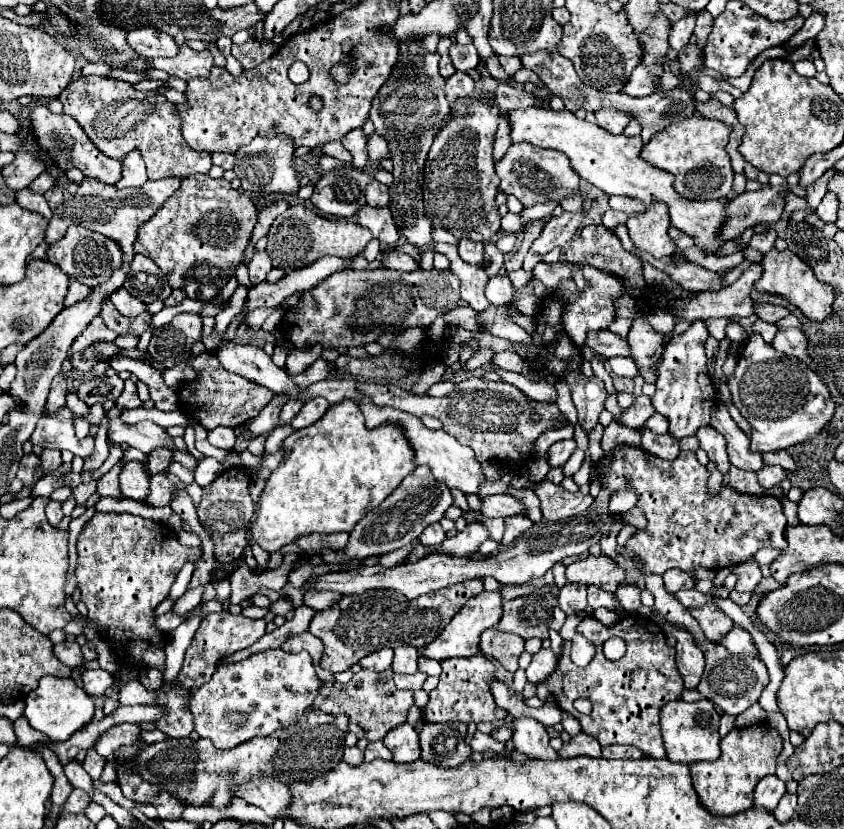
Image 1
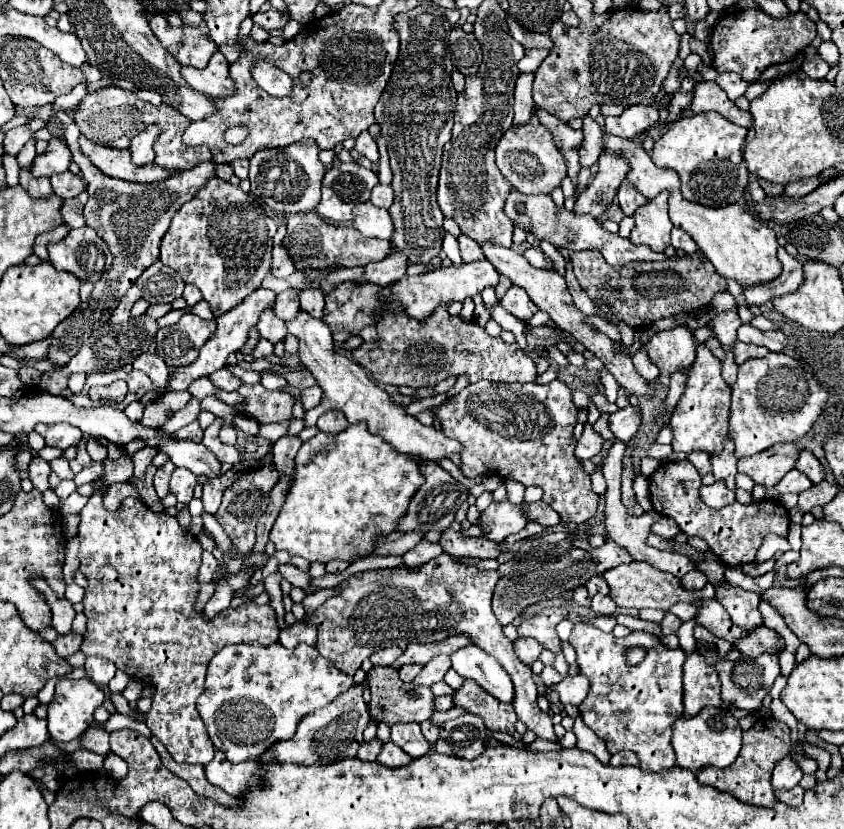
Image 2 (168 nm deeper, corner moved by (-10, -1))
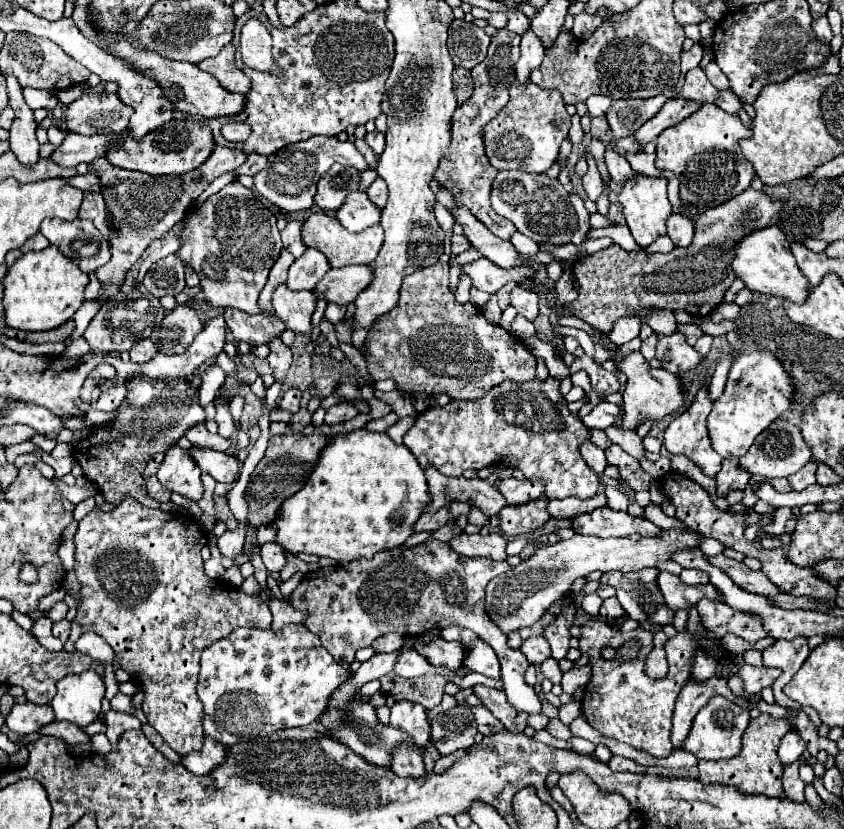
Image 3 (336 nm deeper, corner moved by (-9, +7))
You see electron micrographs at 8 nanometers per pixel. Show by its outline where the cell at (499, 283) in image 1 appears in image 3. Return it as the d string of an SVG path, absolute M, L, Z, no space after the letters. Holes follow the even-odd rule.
M516 286L510 294L510 304L518 310L518 314L522 314L528 320L534 320L538 316L538 302L540 298L534 292L524 290L520 286Z

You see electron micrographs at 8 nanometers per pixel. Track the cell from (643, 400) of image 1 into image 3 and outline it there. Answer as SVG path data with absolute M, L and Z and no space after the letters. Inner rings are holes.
M598 402L588 414L582 416L582 422L588 428L598 428L598 430L606 430L608 426L616 424L616 418L620 418L624 414L622 406L610 404L610 402Z

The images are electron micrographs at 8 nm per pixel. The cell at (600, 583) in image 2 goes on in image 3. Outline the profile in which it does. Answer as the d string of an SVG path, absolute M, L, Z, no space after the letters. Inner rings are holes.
M646 568L632 574L604 572L600 584L610 584L618 590L620 604L628 604L632 620L646 620L652 624L672 624L674 610L664 604L664 598L656 586L658 568Z

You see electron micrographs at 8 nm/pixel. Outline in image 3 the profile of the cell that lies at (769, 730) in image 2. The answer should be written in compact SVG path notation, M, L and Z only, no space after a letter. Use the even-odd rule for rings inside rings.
M760 714L750 720L750 726L742 734L742 750L732 760L700 760L698 780L702 784L726 784L734 786L744 794L766 794L766 796L782 796L782 764L778 762L776 750L780 740L792 726L784 718L772 718L770 714Z

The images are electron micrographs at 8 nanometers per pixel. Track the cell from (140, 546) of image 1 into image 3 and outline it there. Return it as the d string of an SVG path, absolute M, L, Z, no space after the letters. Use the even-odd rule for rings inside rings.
M126 496L112 512L102 512L98 506L94 506L94 510L88 512L80 520L78 532L74 536L74 544L76 544L74 574L76 574L76 580L80 582L80 604L78 604L76 622L80 624L82 632L94 632L94 634L102 636L112 646L112 650L116 652L116 658L120 660L120 668L126 670L132 676L132 680L136 680L142 686L146 686L146 688L142 688L144 694L146 694L144 702L142 702L142 712L144 712L148 724L168 742L168 746L172 750L176 750L180 756L186 756L190 752L202 750L202 738L204 738L204 732L202 732L202 704L200 704L200 700L196 696L196 676L198 676L198 668L200 668L200 654L202 654L202 650L206 646L210 646L216 640L228 636L232 630L236 630L240 626L244 626L244 628L262 628L262 630L270 628L272 614L270 614L268 604L264 604L260 600L260 596L250 596L250 594L244 594L244 592L240 592L238 588L234 588L230 584L220 584L220 580L206 578L204 568L202 568L202 556L200 556L200 550L206 544L206 536L204 536L204 532L202 532L198 522L194 522L190 516L184 516L180 512L164 512L164 510L146 508L140 502L134 502L134 498L130 498L130 496Z

